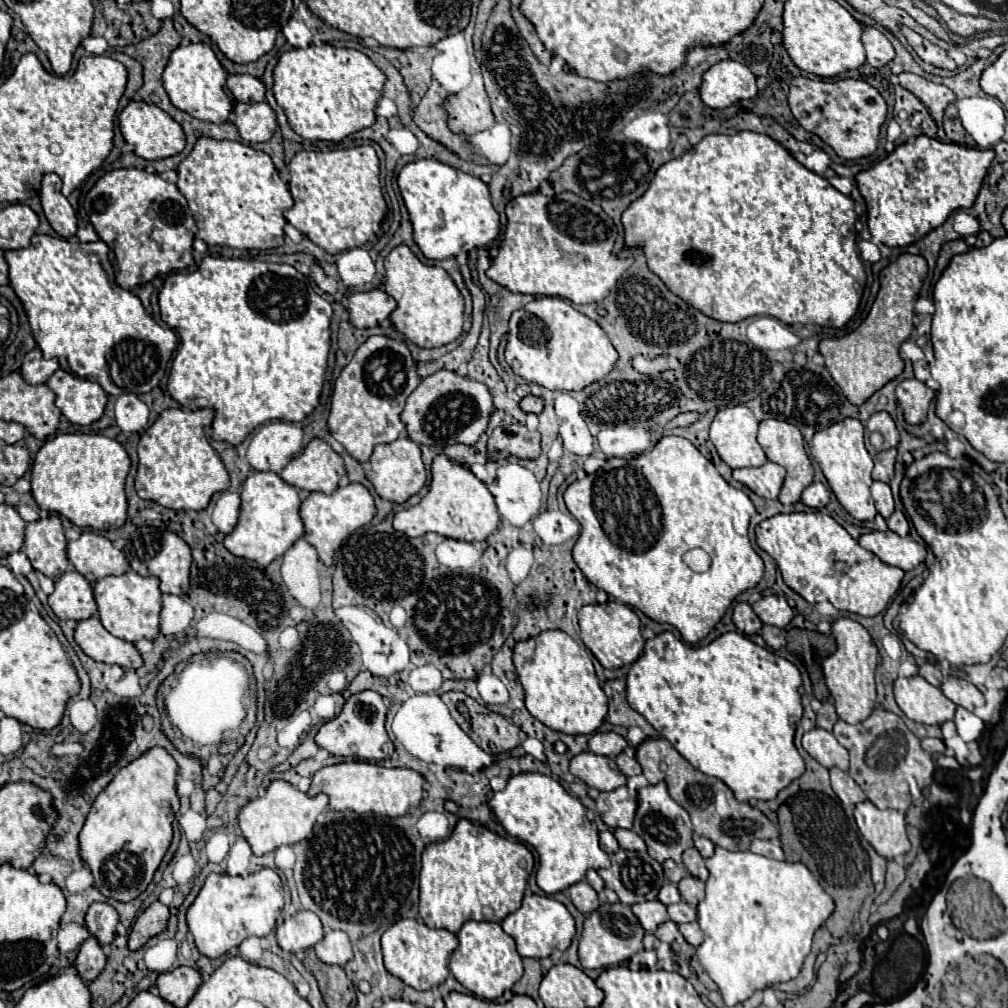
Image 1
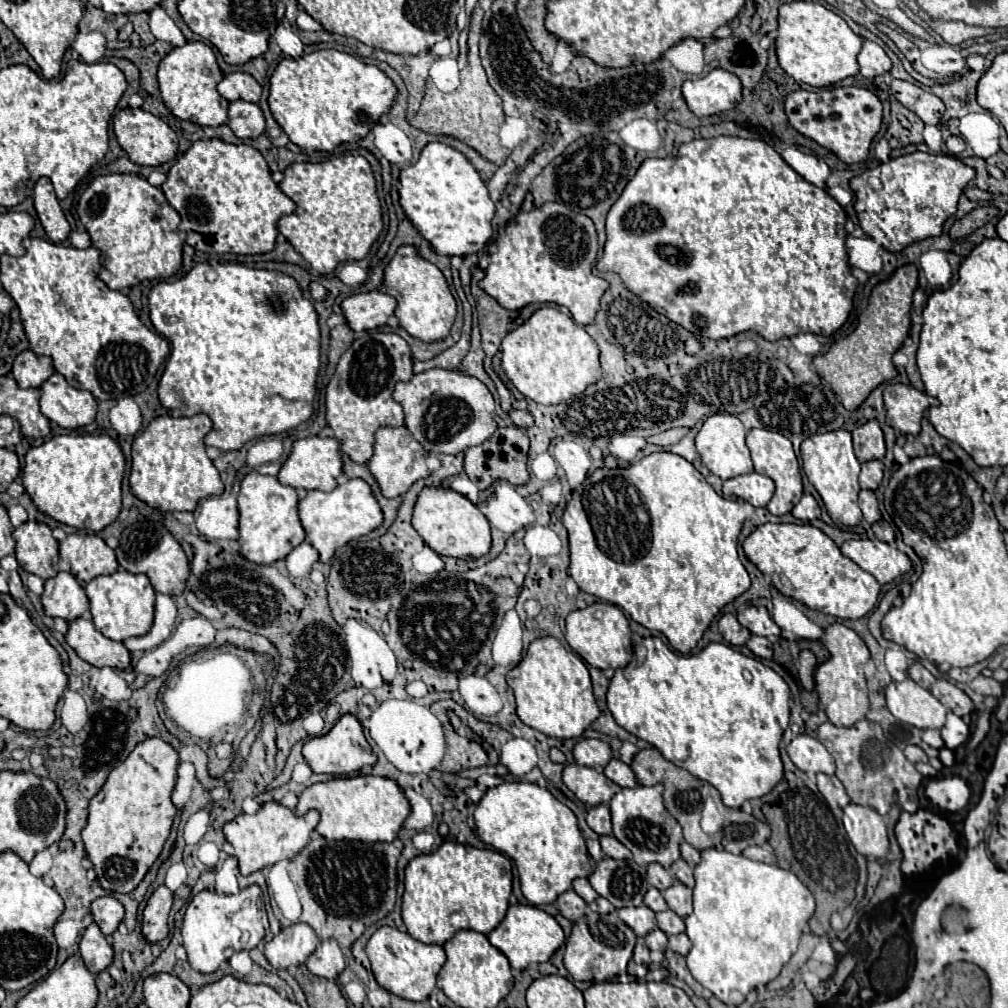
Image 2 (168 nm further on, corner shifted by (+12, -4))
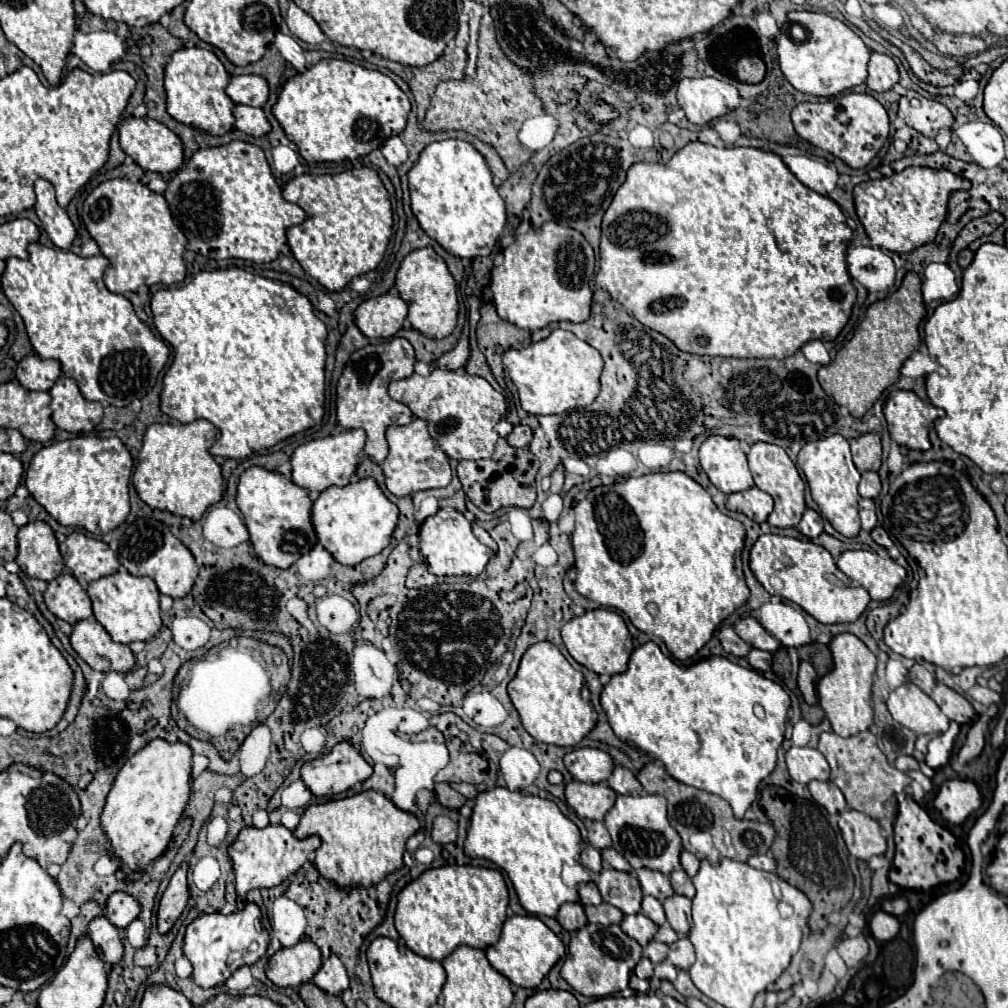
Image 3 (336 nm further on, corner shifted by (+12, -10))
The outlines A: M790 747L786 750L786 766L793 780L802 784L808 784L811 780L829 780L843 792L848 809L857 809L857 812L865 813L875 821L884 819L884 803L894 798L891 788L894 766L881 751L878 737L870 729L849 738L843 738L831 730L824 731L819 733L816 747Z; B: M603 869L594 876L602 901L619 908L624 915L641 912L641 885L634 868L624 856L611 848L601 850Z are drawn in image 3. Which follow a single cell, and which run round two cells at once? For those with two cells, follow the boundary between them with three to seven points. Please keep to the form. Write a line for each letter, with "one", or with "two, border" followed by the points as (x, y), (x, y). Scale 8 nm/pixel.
A: two, border (817, 746), (818, 751), (826, 759), (829, 766), (829, 779)
B: two, border (603, 866), (619, 870), (634, 872)

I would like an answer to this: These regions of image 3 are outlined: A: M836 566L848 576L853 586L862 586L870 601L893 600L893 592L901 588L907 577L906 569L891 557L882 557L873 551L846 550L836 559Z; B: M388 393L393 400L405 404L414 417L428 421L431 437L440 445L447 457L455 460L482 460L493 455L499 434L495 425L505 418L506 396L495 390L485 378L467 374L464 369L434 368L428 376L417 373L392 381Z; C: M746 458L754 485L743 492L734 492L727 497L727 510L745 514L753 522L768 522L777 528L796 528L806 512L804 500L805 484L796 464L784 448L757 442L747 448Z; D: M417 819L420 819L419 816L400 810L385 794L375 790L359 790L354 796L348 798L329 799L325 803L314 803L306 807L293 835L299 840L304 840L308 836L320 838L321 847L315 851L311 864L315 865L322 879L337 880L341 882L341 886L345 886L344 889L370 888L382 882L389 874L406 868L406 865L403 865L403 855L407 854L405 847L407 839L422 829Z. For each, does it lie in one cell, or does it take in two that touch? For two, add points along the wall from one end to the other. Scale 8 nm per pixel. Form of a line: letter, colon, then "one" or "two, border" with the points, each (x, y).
A: one
B: one
C: two, border (753, 485), (765, 491), (773, 501), (772, 512), (766, 521)
D: one

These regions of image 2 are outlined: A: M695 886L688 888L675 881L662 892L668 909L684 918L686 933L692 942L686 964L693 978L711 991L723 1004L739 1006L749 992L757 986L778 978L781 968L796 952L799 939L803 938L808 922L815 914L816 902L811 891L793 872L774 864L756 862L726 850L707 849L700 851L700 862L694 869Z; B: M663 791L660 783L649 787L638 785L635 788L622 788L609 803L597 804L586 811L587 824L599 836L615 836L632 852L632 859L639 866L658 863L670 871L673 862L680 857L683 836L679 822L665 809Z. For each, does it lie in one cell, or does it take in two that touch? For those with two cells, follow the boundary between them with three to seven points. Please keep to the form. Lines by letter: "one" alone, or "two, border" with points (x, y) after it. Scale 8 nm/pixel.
A: two, border (692, 889), (691, 912), (684, 919)
B: two, border (608, 803), (611, 819), (612, 834)

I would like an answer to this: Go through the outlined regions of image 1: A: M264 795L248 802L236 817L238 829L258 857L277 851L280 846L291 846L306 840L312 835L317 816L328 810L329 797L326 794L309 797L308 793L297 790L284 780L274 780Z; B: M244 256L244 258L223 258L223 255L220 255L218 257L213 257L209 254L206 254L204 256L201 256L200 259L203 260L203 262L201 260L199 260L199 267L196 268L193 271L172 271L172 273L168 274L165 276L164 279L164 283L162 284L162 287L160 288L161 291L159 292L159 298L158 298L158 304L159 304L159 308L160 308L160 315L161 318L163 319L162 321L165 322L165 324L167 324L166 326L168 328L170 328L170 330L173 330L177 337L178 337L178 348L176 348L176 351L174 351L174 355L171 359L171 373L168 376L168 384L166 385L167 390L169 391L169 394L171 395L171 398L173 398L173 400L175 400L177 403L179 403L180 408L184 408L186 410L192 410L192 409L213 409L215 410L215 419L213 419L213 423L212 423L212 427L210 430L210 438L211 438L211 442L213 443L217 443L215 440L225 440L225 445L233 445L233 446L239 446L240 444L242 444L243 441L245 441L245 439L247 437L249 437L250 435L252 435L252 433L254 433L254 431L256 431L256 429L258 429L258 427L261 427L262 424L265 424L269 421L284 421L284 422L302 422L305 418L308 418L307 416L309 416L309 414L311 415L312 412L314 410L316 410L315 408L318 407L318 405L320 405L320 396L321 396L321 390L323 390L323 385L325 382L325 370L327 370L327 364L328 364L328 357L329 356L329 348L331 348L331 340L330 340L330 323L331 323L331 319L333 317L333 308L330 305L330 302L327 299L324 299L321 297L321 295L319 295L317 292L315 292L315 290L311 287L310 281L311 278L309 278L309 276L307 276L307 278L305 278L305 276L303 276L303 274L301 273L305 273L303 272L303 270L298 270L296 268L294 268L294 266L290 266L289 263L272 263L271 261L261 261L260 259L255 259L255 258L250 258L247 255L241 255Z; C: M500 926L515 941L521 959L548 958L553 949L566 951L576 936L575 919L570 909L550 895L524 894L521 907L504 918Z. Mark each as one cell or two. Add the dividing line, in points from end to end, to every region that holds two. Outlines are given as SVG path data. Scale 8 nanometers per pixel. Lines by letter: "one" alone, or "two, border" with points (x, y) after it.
A: one
B: one
C: one

